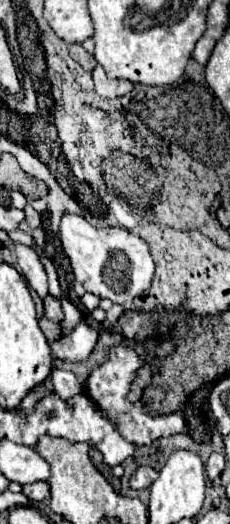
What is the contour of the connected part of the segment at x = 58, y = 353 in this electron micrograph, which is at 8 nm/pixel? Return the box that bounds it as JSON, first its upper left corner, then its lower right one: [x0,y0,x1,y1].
[52,321,98,363]

